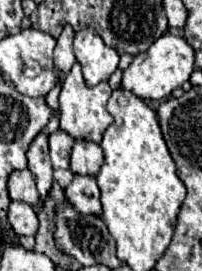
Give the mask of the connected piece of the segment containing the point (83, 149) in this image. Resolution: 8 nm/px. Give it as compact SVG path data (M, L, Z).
M76 140L72 146L72 158L70 158L70 170L74 174L86 174L86 176L96 176L100 166L104 162L102 148L94 142L86 140Z

